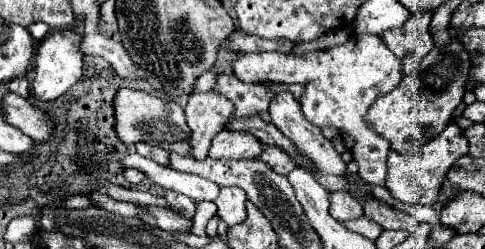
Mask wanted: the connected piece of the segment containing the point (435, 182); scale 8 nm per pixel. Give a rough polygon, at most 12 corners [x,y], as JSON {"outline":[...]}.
{"outline":[[455,121],[409,155],[387,157],[385,189],[433,205],[469,145]]}

